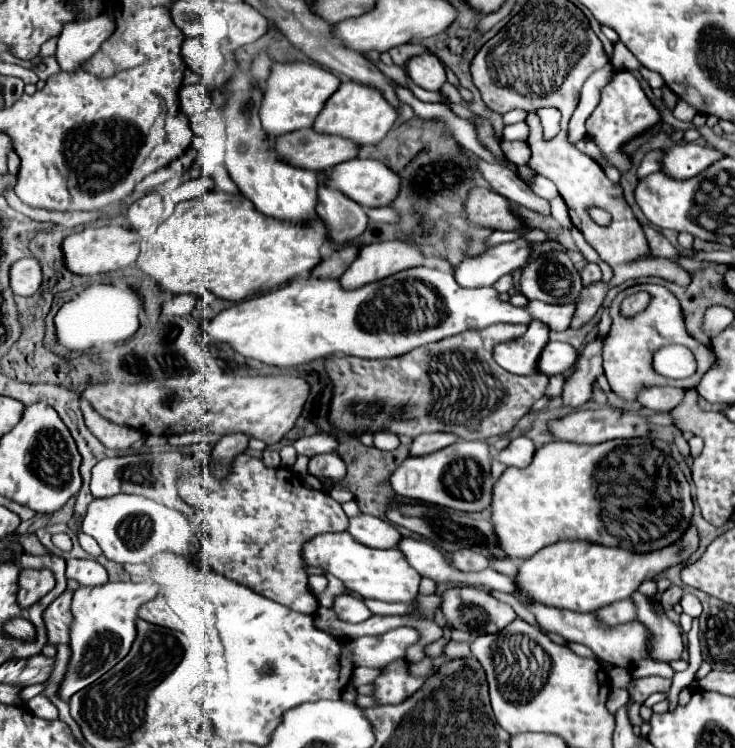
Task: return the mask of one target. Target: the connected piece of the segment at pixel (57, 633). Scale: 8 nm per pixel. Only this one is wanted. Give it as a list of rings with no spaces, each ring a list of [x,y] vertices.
[[[67,588],[67,594],[55,598],[49,608],[45,610],[45,626],[47,626],[47,644],[65,644],[69,638],[69,624],[71,624],[71,596],[73,590]]]

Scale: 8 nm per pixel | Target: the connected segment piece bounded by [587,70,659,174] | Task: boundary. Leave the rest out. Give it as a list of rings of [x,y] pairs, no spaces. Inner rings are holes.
[[[619,70],[603,86],[599,106],[587,118],[587,136],[597,144],[597,148],[601,150],[601,156],[605,158],[605,162],[615,166],[621,174],[625,174],[631,168],[631,158],[629,158],[629,154],[623,152],[623,146],[629,140],[641,136],[645,130],[653,128],[657,122],[659,122],[659,112],[647,100],[647,96],[641,90],[635,76],[627,70]]]

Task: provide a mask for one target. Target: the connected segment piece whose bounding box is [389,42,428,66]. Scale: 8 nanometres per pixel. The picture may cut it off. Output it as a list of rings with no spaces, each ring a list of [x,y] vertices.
[[[407,42],[407,44],[401,44],[401,46],[395,46],[389,50],[391,58],[395,64],[403,66],[411,56],[417,56],[419,54],[425,54],[428,49],[423,44],[413,44],[413,42]]]

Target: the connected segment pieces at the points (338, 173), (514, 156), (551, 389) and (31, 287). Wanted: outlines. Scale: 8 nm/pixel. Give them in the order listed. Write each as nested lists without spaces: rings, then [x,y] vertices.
[[[353,158],[335,166],[325,184],[365,208],[389,206],[399,190],[399,176],[381,162]]]
[[[503,140],[503,142],[501,142],[501,150],[503,150],[503,154],[505,154],[511,162],[515,162],[517,166],[527,164],[529,158],[531,158],[531,150],[529,150],[527,142],[507,142],[507,140]]]
[[[558,374],[550,377],[549,386],[547,387],[545,395],[550,397],[561,395],[563,391],[564,383],[565,380],[562,374]]]
[[[19,258],[11,264],[9,284],[13,294],[31,296],[41,284],[41,268],[35,258]]]

